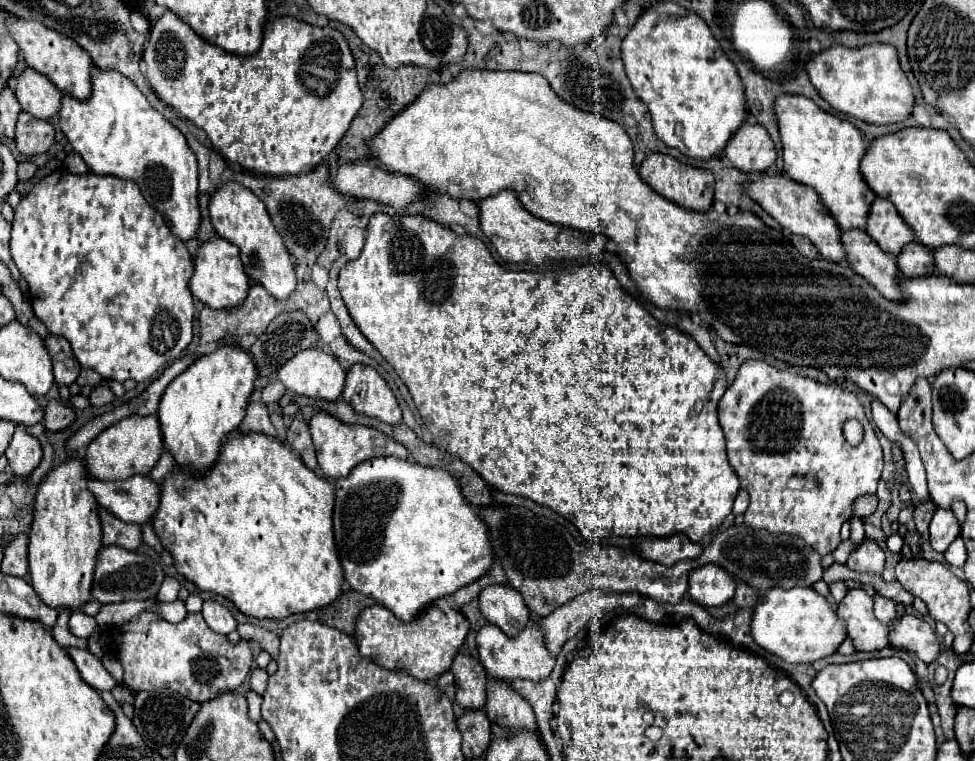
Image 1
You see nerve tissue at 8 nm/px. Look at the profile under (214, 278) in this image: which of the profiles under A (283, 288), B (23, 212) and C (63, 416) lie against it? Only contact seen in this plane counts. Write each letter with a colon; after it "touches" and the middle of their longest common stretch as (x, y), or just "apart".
A: touches (239, 255)
B: touches (190, 278)
C: apart

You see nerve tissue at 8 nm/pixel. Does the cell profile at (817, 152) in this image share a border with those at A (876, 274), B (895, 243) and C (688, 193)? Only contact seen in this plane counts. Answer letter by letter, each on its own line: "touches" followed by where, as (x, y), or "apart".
A: touches (853, 228)
B: touches (867, 212)
C: apart

